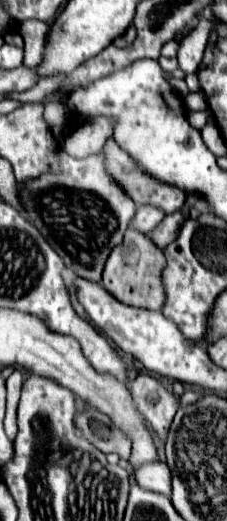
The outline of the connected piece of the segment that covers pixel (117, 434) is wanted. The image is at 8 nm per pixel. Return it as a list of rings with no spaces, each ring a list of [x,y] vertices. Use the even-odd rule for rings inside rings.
[[[86,409],[76,417],[76,425],[82,429],[84,437],[102,453],[118,453],[122,459],[130,459],[130,437],[126,437],[122,429],[118,429],[104,413],[98,413],[96,409]]]

